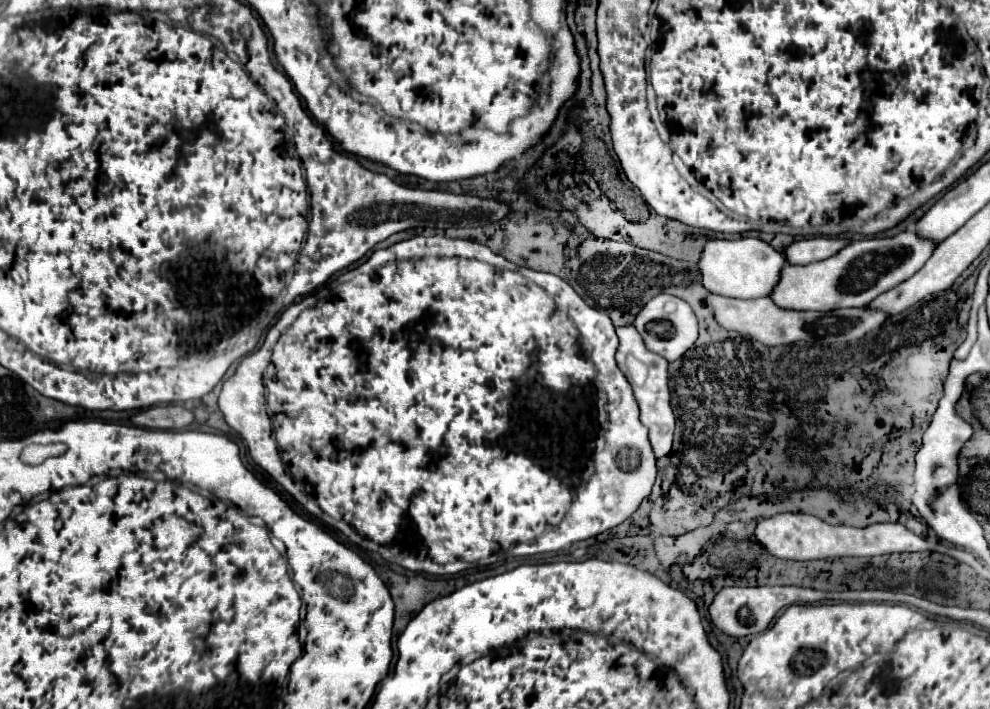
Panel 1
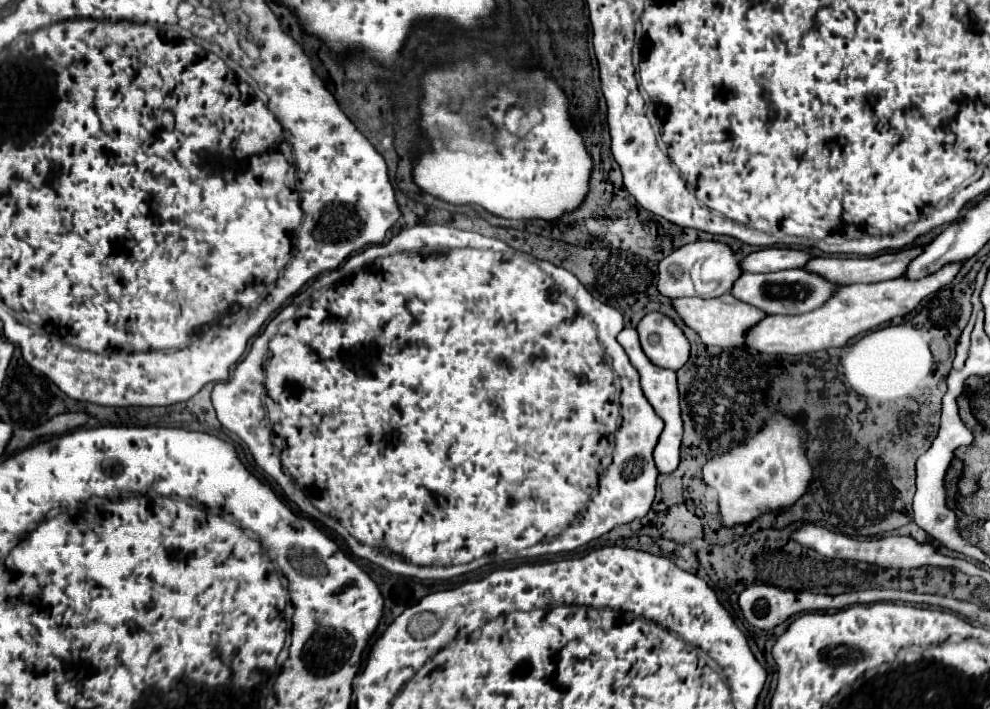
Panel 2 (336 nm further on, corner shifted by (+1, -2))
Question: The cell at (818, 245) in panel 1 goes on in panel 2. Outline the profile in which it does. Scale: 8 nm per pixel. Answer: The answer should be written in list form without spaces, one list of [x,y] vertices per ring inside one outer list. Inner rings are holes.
[[[763,248],[747,254],[739,266],[743,272],[777,272],[787,268],[803,268],[811,256],[791,248]]]

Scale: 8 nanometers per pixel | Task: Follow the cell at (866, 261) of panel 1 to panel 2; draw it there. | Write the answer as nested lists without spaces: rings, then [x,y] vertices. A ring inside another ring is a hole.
[[[797,268],[797,270],[779,270],[779,272],[771,272],[771,274],[745,272],[735,280],[731,294],[737,300],[763,310],[765,314],[789,314],[789,312],[803,314],[803,312],[811,312],[811,310],[819,308],[835,290],[837,290],[835,284],[823,280],[821,276],[813,276],[813,274]]]

